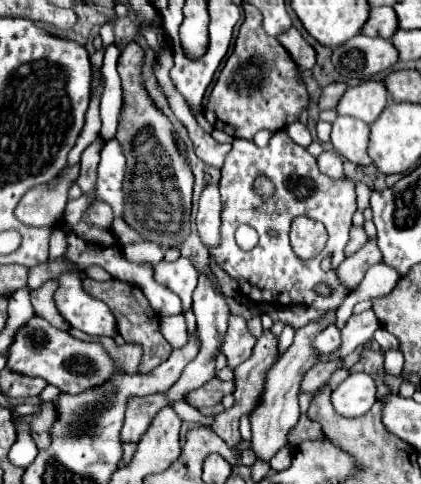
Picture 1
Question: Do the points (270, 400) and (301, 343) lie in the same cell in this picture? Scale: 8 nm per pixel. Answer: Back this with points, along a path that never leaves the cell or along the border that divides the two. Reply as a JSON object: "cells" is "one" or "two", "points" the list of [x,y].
{"cells":"one","points":[[282,379]]}

